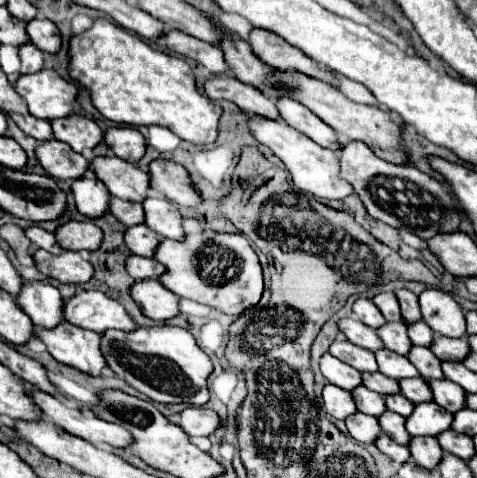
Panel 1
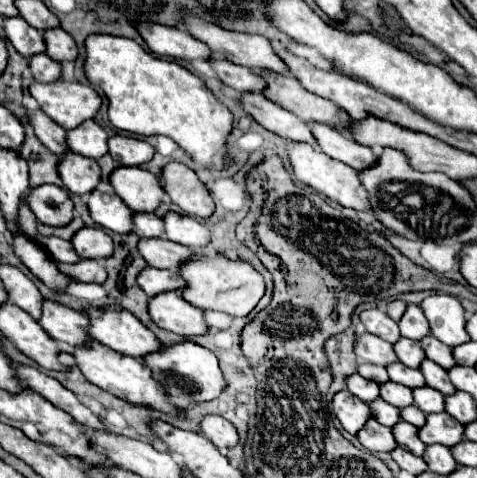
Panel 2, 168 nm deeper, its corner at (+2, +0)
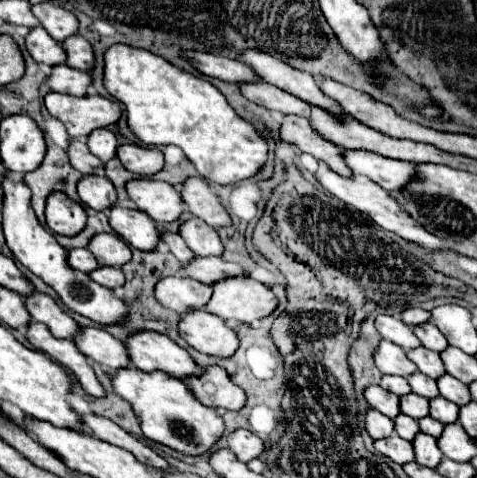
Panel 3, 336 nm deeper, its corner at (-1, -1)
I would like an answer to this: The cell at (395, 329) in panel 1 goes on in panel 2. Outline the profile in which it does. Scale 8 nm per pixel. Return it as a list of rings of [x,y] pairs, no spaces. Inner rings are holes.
[[[404,336],[394,344],[394,352],[400,358],[400,362],[404,362],[410,368],[418,368],[420,362],[424,360],[424,352],[420,350],[420,344]]]

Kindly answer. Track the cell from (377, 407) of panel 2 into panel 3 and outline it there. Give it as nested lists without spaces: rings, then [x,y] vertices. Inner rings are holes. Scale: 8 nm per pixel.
[[[403,413],[397,415],[393,423],[395,423],[397,435],[403,437],[403,439],[407,439],[407,441],[413,441],[415,435],[419,433],[419,423],[417,423],[417,419],[409,419],[409,417],[403,415]]]

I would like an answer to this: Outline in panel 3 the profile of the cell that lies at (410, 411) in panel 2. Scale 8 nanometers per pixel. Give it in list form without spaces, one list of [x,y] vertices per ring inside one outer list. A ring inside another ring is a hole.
[[[423,417],[419,419],[419,425],[421,425],[421,431],[427,433],[427,435],[433,435],[433,437],[439,437],[439,433],[443,433],[443,423],[439,423],[437,419],[433,417]]]

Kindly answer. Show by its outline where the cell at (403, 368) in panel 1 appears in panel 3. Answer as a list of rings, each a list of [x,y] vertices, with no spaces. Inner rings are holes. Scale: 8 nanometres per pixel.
[[[415,373],[415,375],[411,375],[411,377],[409,377],[409,385],[411,385],[413,393],[417,393],[417,395],[421,395],[421,397],[427,397],[427,399],[435,399],[435,397],[439,397],[437,383],[435,383],[431,377],[423,375],[423,373]]]

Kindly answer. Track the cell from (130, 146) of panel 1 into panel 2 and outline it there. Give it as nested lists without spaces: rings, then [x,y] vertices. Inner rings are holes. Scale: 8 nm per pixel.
[[[114,134],[108,138],[110,156],[116,158],[122,166],[140,166],[154,156],[154,148],[138,138]]]

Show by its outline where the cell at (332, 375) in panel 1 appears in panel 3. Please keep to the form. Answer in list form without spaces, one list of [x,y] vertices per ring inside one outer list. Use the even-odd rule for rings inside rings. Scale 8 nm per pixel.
[[[379,385],[367,387],[367,389],[365,389],[365,399],[371,403],[373,409],[381,411],[381,413],[387,415],[389,419],[395,419],[395,417],[401,413],[399,397],[397,397],[397,395],[391,395],[389,391],[383,391]]]

